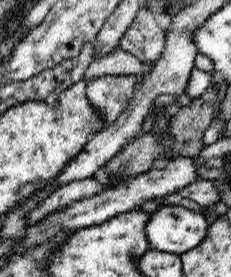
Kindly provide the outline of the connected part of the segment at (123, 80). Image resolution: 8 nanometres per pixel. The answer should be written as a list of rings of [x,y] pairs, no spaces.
[[[103,75],[88,80],[85,95],[91,107],[99,111],[102,128],[107,129],[127,108],[129,100],[133,98],[135,82],[148,75]]]

